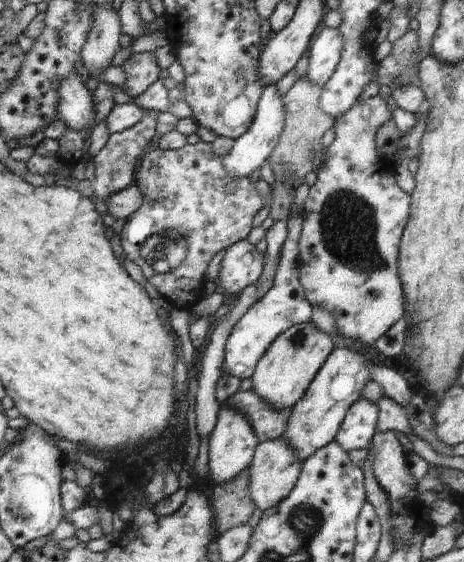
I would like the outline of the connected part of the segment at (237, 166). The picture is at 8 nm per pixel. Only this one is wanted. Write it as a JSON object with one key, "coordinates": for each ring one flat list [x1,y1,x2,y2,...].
{"coordinates":[[275,83,265,86,265,90,258,100,257,112,252,120,252,126,243,135,235,139,235,144,229,154,222,157,223,166,234,177,249,177,254,170,262,168,265,160,270,157,282,136,286,119,285,113,286,106,283,104,282,96]]}

